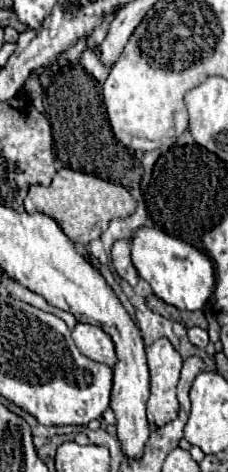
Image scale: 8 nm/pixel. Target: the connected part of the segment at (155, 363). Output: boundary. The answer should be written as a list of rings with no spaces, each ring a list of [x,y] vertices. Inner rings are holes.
[[[161,337],[147,347],[151,373],[151,397],[147,401],[147,419],[153,425],[165,425],[177,417],[177,383],[183,359],[169,339]]]

